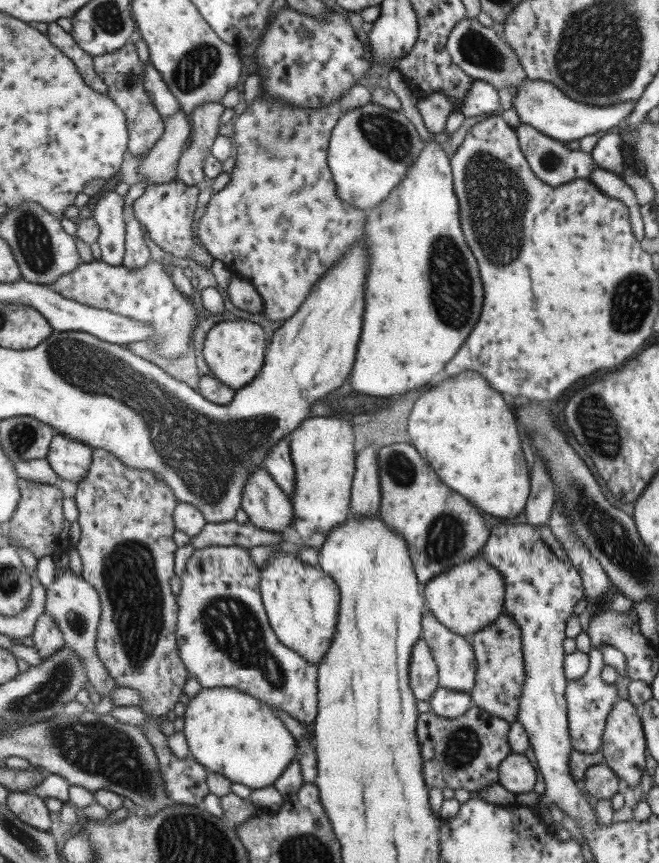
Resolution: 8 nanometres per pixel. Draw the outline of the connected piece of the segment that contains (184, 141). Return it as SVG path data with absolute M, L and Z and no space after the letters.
M180 110L165 118L166 129L163 136L146 156L139 158L139 173L157 184L165 184L178 178L179 161L192 140L194 131L191 114Z

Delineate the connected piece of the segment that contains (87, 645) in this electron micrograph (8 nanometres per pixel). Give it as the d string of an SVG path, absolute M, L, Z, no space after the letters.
M60 570L55 582L47 587L46 611L57 621L66 640L66 646L80 654L88 668L88 680L101 696L96 705L86 705L86 710L108 714L115 710L115 700L111 692L118 687L117 681L109 674L107 667L98 655L98 626L102 617L102 602L99 591L78 572Z

